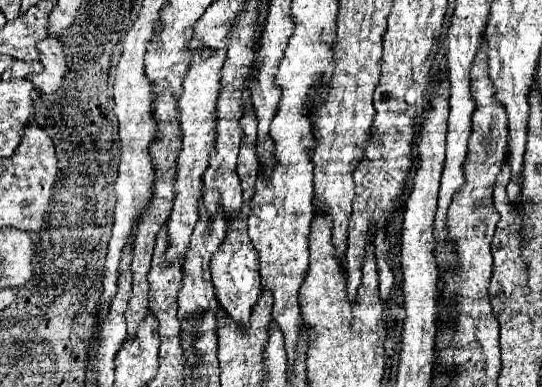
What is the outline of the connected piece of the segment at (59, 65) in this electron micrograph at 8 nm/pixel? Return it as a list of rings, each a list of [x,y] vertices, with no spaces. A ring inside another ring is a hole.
[[[46,37],[44,41],[40,41],[38,51],[42,55],[40,63],[44,65],[44,69],[42,73],[28,75],[26,79],[30,79],[36,89],[44,91],[42,95],[48,99],[48,95],[52,93],[62,93],[64,87],[64,73],[66,73],[64,47],[56,37]]]

